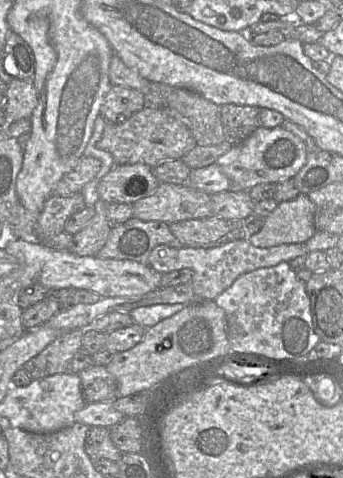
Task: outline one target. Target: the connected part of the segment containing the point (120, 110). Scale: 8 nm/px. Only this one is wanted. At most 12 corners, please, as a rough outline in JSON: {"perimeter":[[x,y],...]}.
{"perimeter":[[114,85],[100,115],[119,123],[144,107],[141,92]]}

